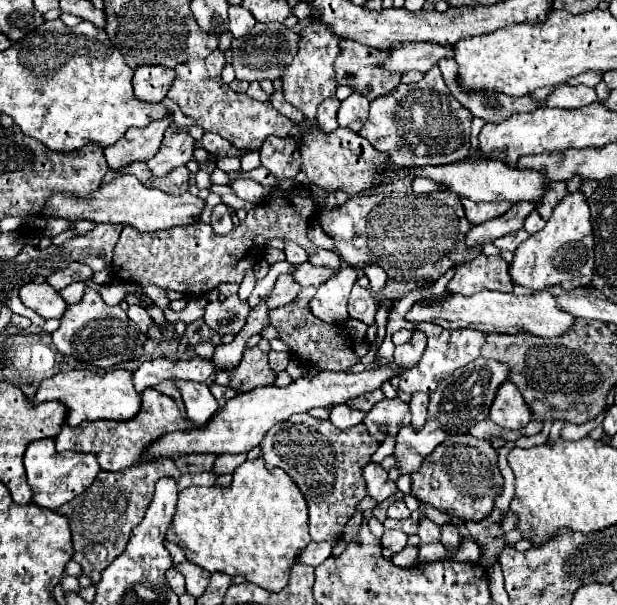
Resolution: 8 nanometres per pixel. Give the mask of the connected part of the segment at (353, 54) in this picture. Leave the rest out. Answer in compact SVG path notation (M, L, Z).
M340 39L340 57L334 61L338 85L350 85L354 91L366 95L370 101L388 95L400 83L400 73L378 69L384 51L366 47L358 41Z

